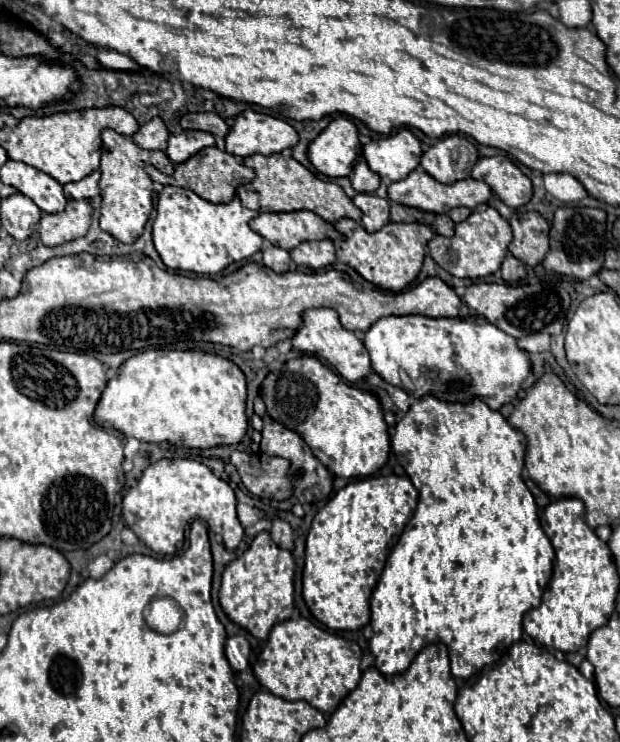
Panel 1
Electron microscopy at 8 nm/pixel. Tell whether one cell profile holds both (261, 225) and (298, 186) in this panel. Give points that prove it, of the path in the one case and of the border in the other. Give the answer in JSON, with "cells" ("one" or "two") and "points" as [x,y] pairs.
{"cells":"two","points":[[260,214],[309,210],[320,215],[325,221],[337,225]]}

